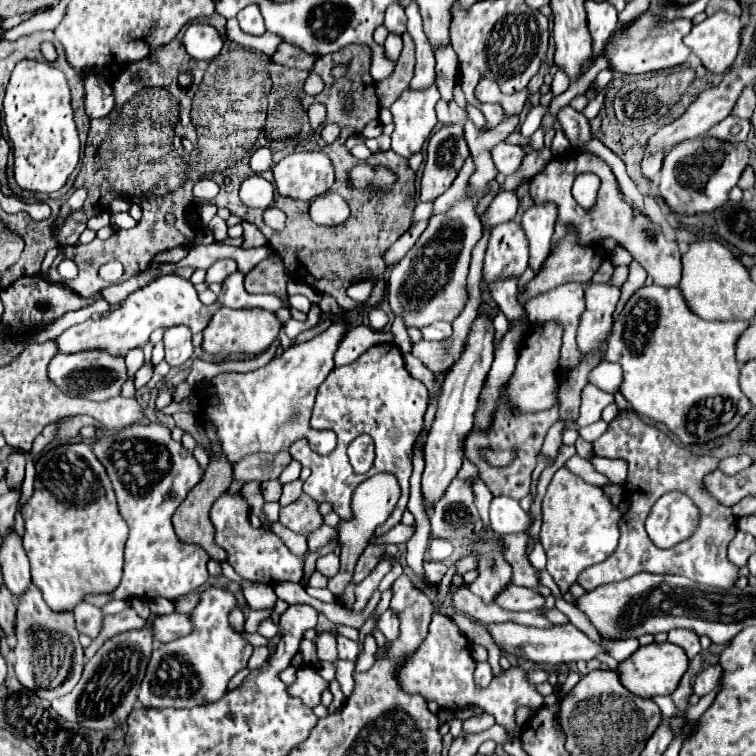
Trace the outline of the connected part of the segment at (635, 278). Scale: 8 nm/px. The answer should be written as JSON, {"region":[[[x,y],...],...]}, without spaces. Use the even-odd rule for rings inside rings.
{"region":[[[633,261],[631,265],[629,265],[629,277],[627,277],[627,281],[623,283],[623,287],[621,287],[621,299],[619,299],[619,303],[617,303],[617,311],[613,313],[613,319],[617,319],[617,315],[621,313],[621,309],[625,307],[625,303],[629,301],[629,297],[637,291],[637,289],[641,289],[643,287],[643,283],[645,283],[645,277],[647,277],[647,273],[645,273],[645,269],[641,269],[641,265],[637,265],[637,261]]]}

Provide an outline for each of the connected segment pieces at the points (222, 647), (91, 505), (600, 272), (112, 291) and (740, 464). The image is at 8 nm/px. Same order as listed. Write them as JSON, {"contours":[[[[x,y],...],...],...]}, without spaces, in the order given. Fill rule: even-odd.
{"contours":[[[[209,587],[201,591],[199,603],[191,611],[191,633],[153,651],[139,689],[143,707],[197,707],[225,695],[229,679],[247,667],[253,653],[251,643],[229,623],[229,613],[237,607],[237,597],[227,589]]],[[[57,443],[35,461],[35,491],[21,507],[25,521],[23,549],[31,563],[31,579],[41,589],[45,603],[57,611],[73,611],[73,607],[89,593],[111,593],[123,573],[123,547],[127,541],[127,525],[117,513],[117,501],[105,467],[93,455],[87,443]]],[[[607,257],[607,259],[603,259],[603,263],[599,265],[599,269],[597,269],[597,273],[593,275],[593,283],[605,283],[605,281],[609,281],[611,279],[611,275],[613,275],[613,263],[611,263],[611,259]]],[[[149,271],[141,277],[131,277],[129,281],[123,281],[123,283],[115,283],[115,285],[109,285],[105,291],[103,291],[103,299],[107,299],[109,305],[117,305],[121,303],[129,293],[133,293],[135,289],[141,289],[145,285],[149,285],[153,279],[155,279],[157,271]]],[[[737,455],[737,457],[721,459],[721,461],[719,461],[719,469],[721,469],[723,473],[727,473],[727,475],[737,475],[739,471],[747,469],[751,463],[753,463],[753,461],[751,461],[749,457],[745,457],[745,455]]]]}

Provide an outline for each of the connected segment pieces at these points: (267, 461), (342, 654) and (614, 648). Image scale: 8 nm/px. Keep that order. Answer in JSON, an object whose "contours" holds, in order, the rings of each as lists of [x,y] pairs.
{"contours":[[[[289,451],[285,453],[255,453],[239,463],[233,465],[233,481],[267,481],[267,479],[279,479],[281,469],[289,465],[291,455]]],[[[337,635],[337,651],[339,651],[339,659],[357,661],[359,645],[357,645],[357,641],[351,641],[351,639],[343,637],[343,635]]],[[[629,639],[629,641],[605,641],[605,647],[609,649],[611,657],[621,663],[621,661],[631,657],[639,649],[639,641],[637,639]]]]}

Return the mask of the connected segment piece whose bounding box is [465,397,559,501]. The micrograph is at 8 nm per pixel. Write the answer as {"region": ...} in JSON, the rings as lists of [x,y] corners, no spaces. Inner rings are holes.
{"region":[[[501,397],[501,405],[497,409],[497,425],[493,425],[493,433],[471,433],[465,441],[465,455],[477,465],[483,483],[489,487],[489,491],[493,495],[507,495],[513,499],[523,499],[525,495],[529,495],[529,483],[531,483],[531,473],[537,465],[537,457],[541,453],[541,445],[545,439],[545,433],[549,431],[549,427],[557,421],[557,405],[551,411],[545,413],[526,413],[519,415],[513,413],[511,409],[507,409],[505,399]],[[481,449],[511,449],[515,451],[515,459],[507,465],[507,467],[493,467],[489,465],[483,457],[481,457]]]}

